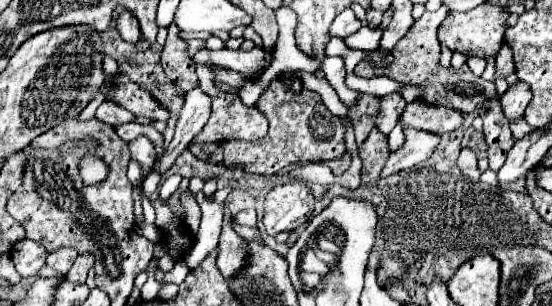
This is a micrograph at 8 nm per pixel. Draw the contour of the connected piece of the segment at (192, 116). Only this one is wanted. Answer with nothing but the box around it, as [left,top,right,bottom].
[154,86,212,174]

